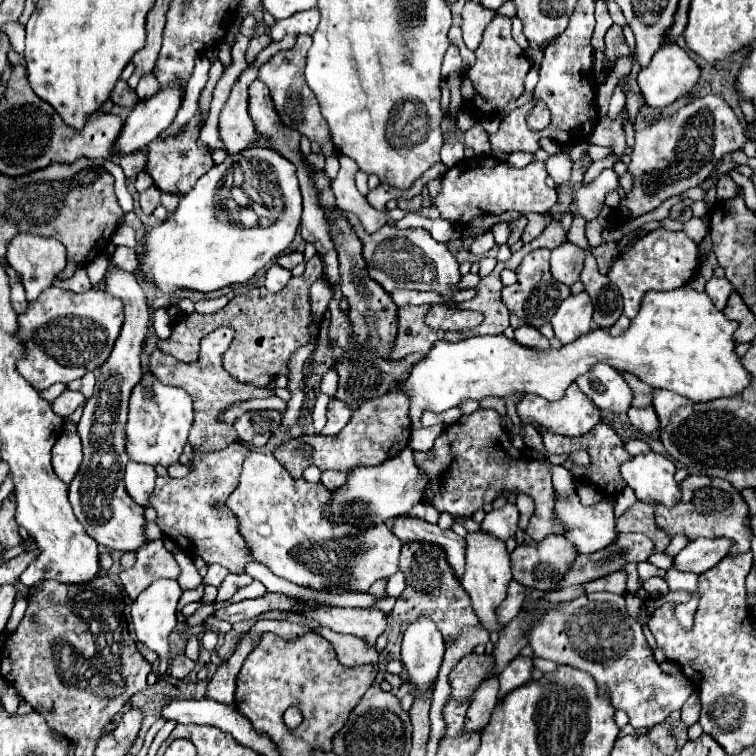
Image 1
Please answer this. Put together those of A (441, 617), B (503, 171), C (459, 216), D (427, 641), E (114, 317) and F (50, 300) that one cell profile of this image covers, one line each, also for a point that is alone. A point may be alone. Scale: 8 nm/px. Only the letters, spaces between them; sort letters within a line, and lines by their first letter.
A
B C
D
E F

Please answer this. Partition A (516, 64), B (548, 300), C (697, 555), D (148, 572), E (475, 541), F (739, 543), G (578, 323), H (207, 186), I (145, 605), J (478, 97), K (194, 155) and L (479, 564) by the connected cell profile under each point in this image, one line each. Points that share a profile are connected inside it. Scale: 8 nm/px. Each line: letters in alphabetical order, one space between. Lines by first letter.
A J
B
C
D
E L
F
G
H
I
K

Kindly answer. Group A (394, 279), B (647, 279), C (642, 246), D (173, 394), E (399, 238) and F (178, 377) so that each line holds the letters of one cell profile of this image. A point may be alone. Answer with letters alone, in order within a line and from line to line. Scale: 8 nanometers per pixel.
A E
B C
D
F

